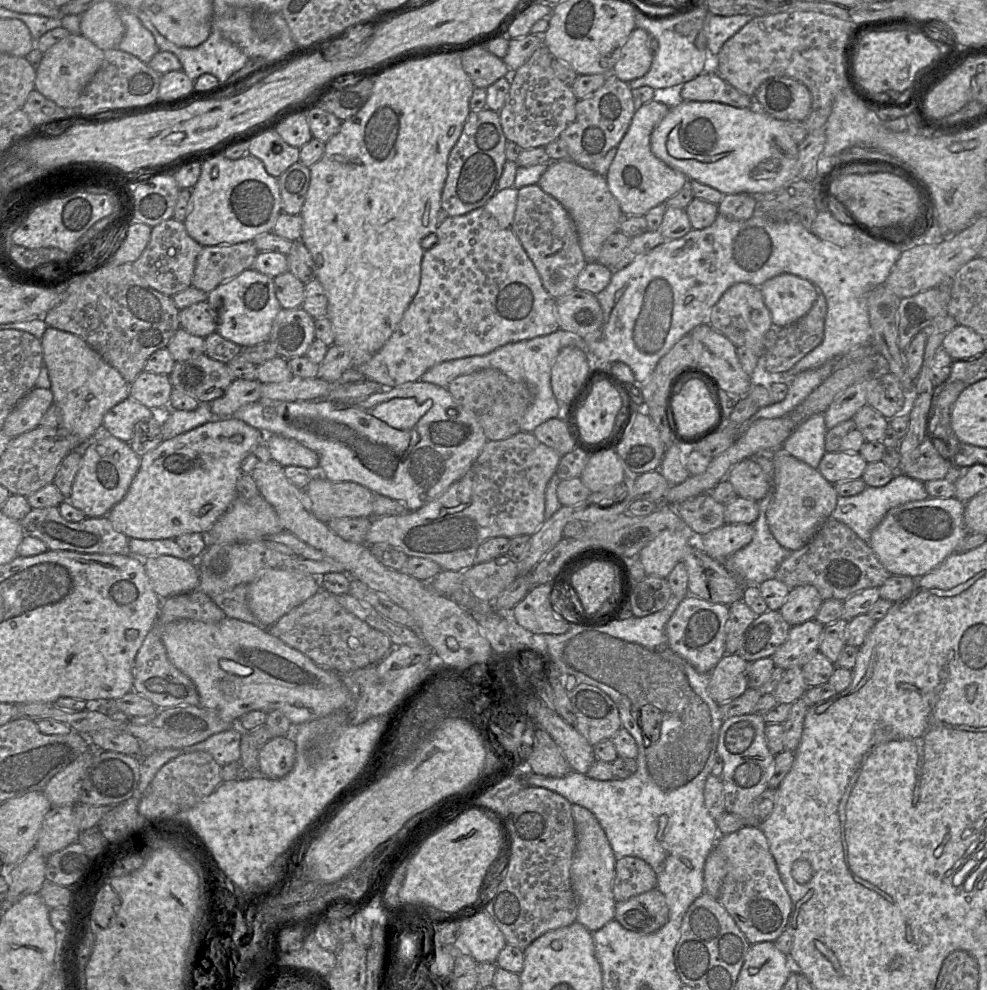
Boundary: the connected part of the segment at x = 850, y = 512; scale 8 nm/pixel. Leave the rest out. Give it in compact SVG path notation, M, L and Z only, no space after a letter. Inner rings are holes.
M896 472L894 478L881 487L867 486L861 493L853 496L839 496L830 517L846 524L863 541L869 541L872 531L882 521L888 511L896 506L929 498L924 482Z

